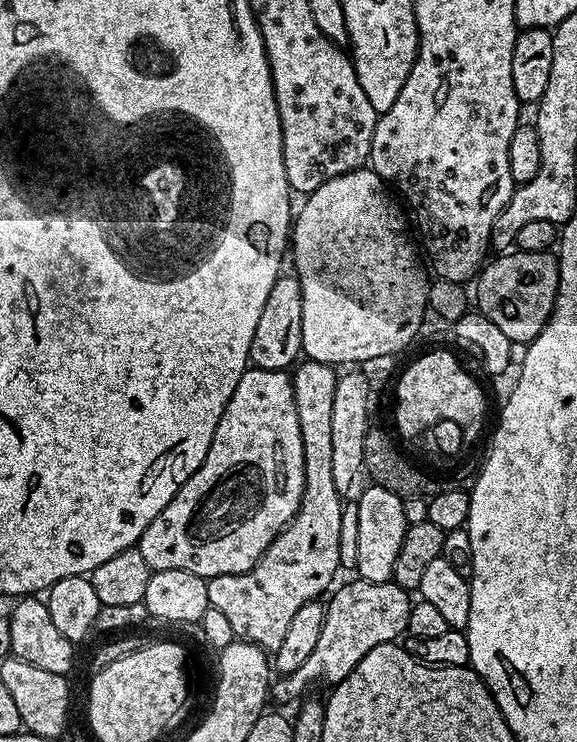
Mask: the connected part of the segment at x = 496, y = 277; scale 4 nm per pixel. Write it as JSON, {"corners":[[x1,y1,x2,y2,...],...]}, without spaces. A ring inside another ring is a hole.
{"corners":[[519,250,509,251,507,254,500,254,496,261,485,263,482,271,479,273,478,279,475,281,476,292,474,288,474,300,478,303,479,311,490,318,490,322,494,322,494,326,498,326,498,330,502,330,502,334,506,334,506,338,510,338,513,345,527,346,531,344,534,338,538,338,538,334,544,329,552,311,556,305,556,295,558,294,558,286,560,285,560,266,555,255,548,252,521,252]]}

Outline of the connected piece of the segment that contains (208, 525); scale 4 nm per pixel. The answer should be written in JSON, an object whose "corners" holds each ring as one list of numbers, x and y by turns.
{"corners":[[250,366,242,374,242,378,238,378,238,386,234,386,234,394,230,394,230,398,226,402,226,410,214,430,214,438,210,442,210,450,206,450,206,458,202,462,202,466,198,466,198,470,194,470,191,478,177,490,171,502,162,509,158,514,158,518,154,518,154,522,150,522,150,526,146,526,146,530,140,536,138,547,142,558,146,558,146,566,151,568,153,572,190,570,190,574,198,574,205,578,242,574,260,561,262,554,270,546,270,542,274,542,276,535,292,521,293,516,300,508,305,487,302,430,300,429,298,410,294,402,291,375,287,371,275,372,274,370,262,370]]}

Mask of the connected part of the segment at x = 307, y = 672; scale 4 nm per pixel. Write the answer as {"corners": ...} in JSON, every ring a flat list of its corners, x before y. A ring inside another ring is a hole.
{"corners":[[353,578,349,584,338,588,327,597,322,635,318,637,318,646,314,646,314,654,310,654,310,658,306,658,306,662,302,662,294,674,280,676,271,685,270,696,273,701,299,701,315,680,321,680,327,686,342,683,350,670,354,670,354,666,358,666,358,662,362,662,362,658,374,650,374,646,399,641,399,636,403,637,407,633,410,610,414,603,413,597,408,597,411,596,409,589,393,584,391,580,366,582,359,578]]}

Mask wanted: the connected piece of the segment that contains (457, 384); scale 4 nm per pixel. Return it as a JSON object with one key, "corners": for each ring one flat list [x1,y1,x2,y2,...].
{"corners":[[436,348,433,350,433,352,422,353,421,356,418,357,417,360,414,361,404,373,401,374,400,381,398,381,396,384,396,428,404,436,416,436,419,434,419,432,427,433,432,427,434,427,435,424,445,420,446,422,458,422,458,426,462,426,462,430,464,431,465,441,472,442,472,440,479,438,480,431,482,431,484,428,484,419,486,419,487,416,488,400,486,397,484,397,484,392,482,389,480,389,479,382,476,381,475,378,472,377,462,365,460,365,459,358,452,352,443,352,442,349]]}

